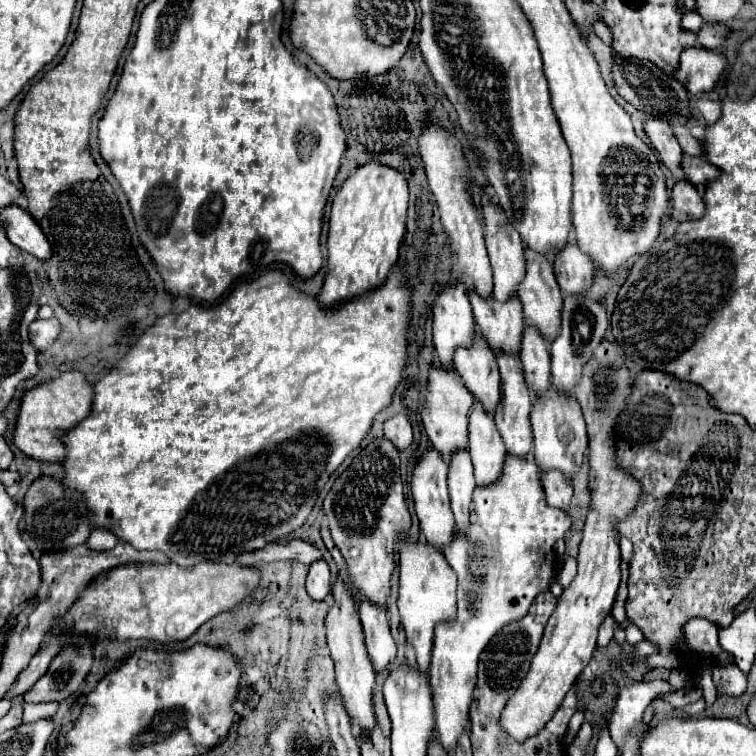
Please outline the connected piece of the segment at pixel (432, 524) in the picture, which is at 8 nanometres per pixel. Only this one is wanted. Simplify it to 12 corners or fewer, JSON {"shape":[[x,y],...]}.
{"shape":[[432,447],[418,457],[410,483],[426,541],[452,539],[448,465]]}

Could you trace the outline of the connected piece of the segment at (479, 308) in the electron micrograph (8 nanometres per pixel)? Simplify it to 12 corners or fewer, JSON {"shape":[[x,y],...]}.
{"shape":[[468,283],[474,321],[492,347],[518,355],[524,313],[518,295],[482,299]]}

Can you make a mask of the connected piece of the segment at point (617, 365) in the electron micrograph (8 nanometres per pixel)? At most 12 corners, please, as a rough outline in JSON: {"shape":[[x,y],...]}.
{"shape":[[602,339],[574,387],[590,437],[590,513],[500,727],[522,743],[590,663],[620,583],[640,483],[614,463],[632,387]]}

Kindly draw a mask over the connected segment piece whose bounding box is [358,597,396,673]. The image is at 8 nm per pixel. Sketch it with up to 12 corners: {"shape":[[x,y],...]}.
{"shape":[[362,597],[358,605],[376,673],[396,659],[388,611]]}

